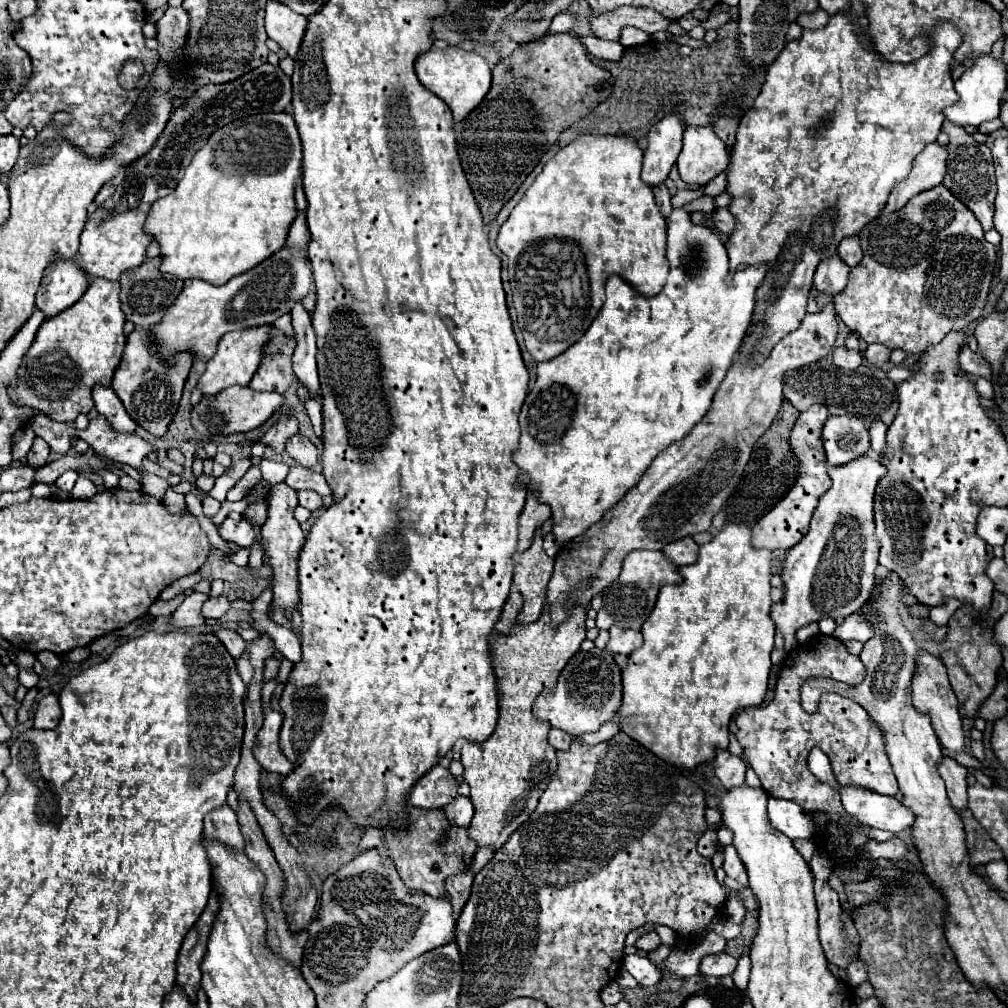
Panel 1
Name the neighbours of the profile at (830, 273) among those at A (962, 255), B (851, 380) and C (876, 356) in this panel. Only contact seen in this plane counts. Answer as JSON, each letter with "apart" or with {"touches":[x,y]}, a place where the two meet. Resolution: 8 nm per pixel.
{"A":{"touches":[845,285]},"B":"apart","C":"apart"}

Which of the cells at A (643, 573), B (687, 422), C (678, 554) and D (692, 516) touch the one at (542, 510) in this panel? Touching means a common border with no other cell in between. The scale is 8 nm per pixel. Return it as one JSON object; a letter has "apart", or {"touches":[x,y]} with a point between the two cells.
{"A":"apart","B":{"touches":[543,502]},"C":"apart","D":"apart"}

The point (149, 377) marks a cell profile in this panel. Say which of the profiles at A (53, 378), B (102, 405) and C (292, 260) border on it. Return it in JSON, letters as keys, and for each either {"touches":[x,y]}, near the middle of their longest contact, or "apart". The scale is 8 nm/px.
{"A":{"touches":[119,361]},"B":{"touches":[123,405]},"C":{"touches":[172,352]}}

